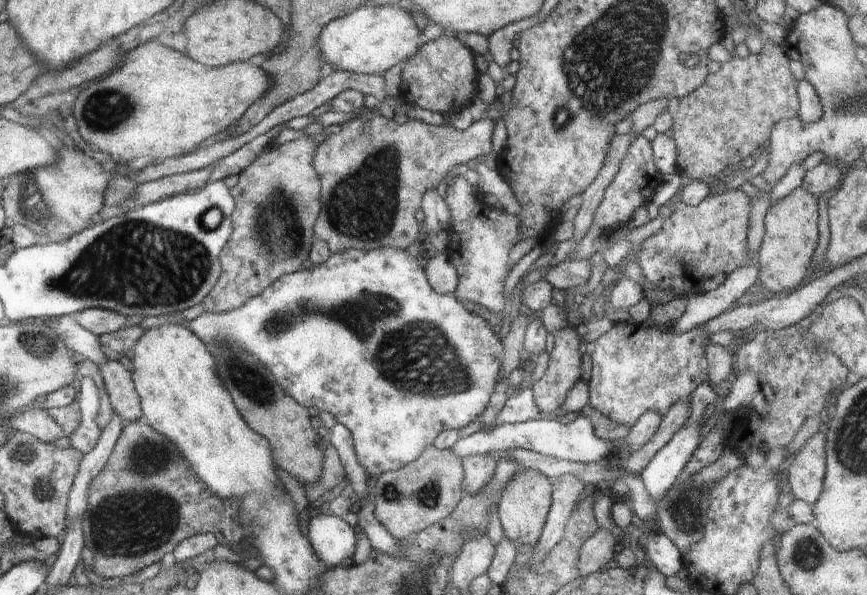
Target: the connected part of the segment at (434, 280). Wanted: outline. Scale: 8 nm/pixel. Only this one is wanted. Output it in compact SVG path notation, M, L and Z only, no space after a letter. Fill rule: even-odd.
M447 252L439 253L438 256L430 258L423 270L429 286L437 294L451 294L456 291L458 274L449 260Z

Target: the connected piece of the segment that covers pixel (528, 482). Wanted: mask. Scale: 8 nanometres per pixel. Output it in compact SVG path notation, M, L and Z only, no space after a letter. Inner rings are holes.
M522 469L500 492L496 504L497 516L504 535L517 547L534 545L540 539L551 508L552 486L551 480L541 473L531 469Z

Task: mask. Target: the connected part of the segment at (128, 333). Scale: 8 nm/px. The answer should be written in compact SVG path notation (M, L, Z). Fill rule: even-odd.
M135 322L133 324L121 329L117 332L107 333L104 335L98 336L98 341L102 346L102 351L104 355L112 361L119 361L121 356L124 356L136 345L136 342L147 332L147 329L142 328Z

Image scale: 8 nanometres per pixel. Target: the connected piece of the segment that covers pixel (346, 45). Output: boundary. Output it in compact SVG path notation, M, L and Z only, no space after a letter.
M366 5L348 15L333 19L321 32L319 48L322 62L333 64L337 70L366 75L383 75L399 62L414 57L425 40L422 31L418 30L418 26L413 20L413 14L406 9L396 5Z

